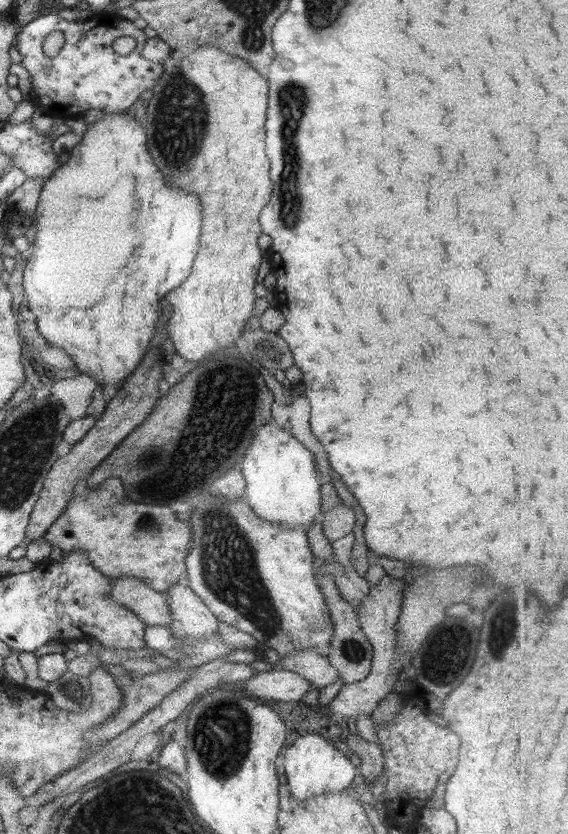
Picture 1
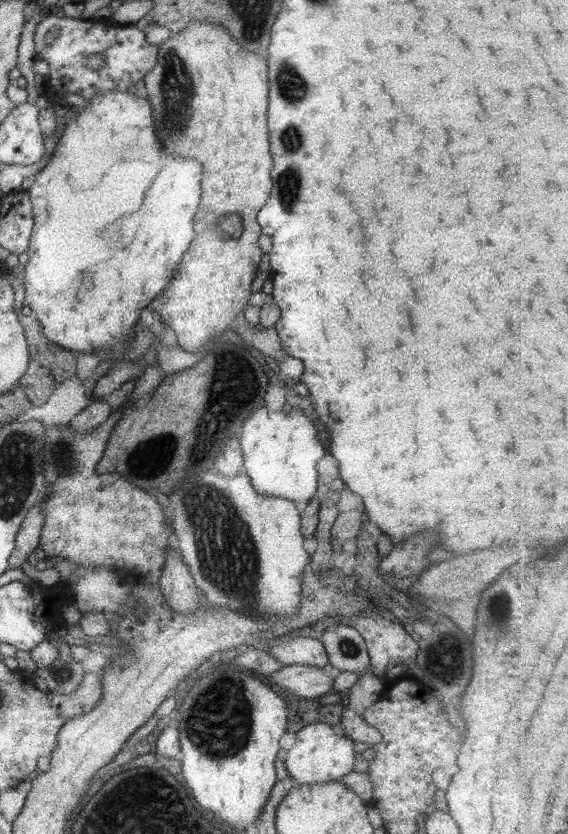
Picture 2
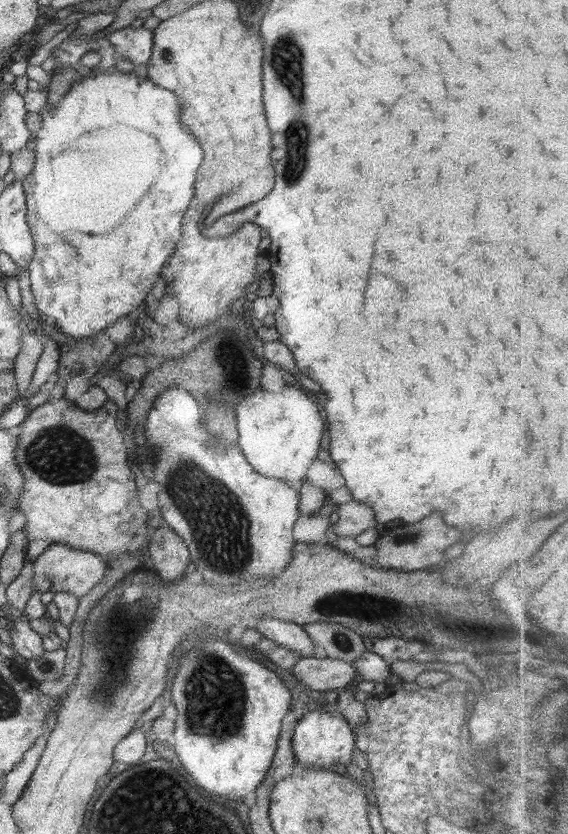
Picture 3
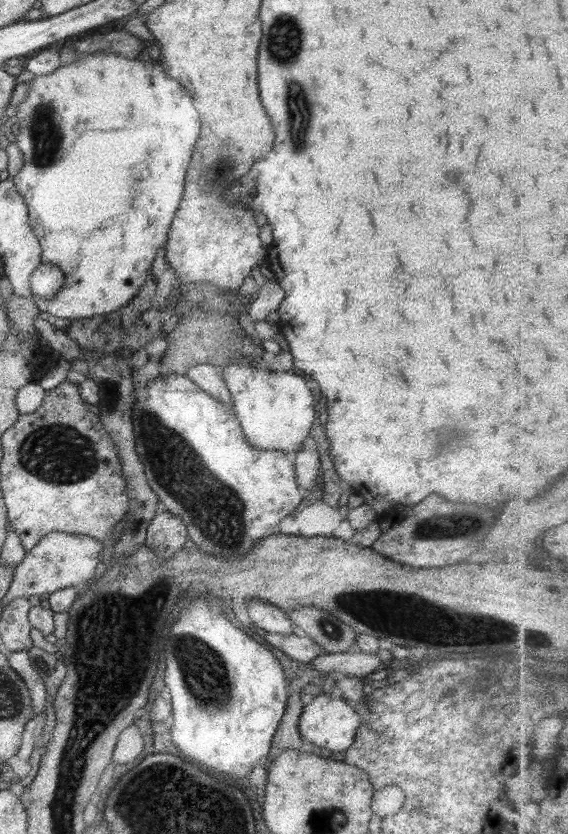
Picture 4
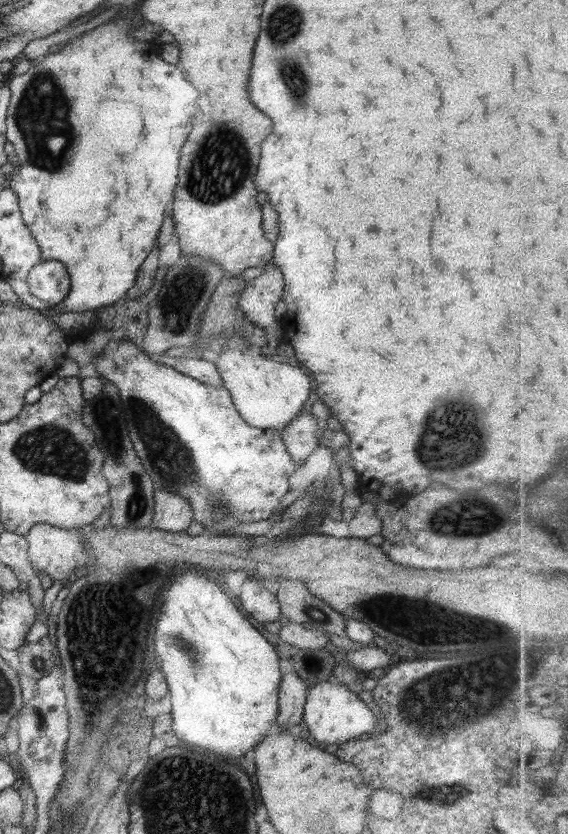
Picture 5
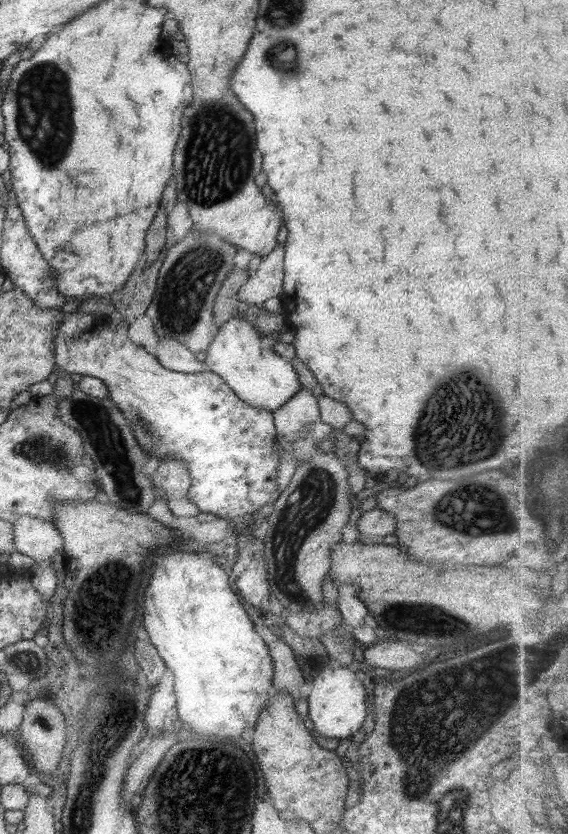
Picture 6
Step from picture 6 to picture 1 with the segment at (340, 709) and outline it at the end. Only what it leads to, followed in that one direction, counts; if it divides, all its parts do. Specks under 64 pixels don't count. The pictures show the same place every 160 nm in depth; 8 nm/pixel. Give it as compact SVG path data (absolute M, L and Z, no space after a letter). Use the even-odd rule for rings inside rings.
M306 733L293 741L293 744L287 747L283 766L288 793L294 804L303 802L313 794L342 793L358 772L353 759L347 759L331 742L325 741L316 733Z

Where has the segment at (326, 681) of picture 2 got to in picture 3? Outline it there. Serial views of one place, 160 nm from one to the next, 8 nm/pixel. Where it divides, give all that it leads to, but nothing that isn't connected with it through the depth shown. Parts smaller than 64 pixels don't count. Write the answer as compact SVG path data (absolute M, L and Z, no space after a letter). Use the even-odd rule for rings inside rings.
M305 657L297 659L290 668L290 675L309 690L340 690L355 679L352 662L335 658Z

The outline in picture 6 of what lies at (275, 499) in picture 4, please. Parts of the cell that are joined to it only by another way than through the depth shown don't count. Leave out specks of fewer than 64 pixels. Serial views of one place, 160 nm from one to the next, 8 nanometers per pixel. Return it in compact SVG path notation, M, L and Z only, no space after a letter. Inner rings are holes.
M76 311L65 313L65 317L62 322L60 322L53 342L54 361L56 365L60 366L65 374L80 374L81 376L93 377L103 382L108 390L108 397L116 404L123 418L128 422L128 427L140 450L145 450L147 454L150 454L159 462L166 458L176 458L176 460L183 460L183 463L187 463L185 467L187 467L187 473L189 473L189 479L191 479L190 488L188 489L188 500L192 504L195 504L199 513L207 513L211 515L211 517L215 516L229 521L236 516L255 514L263 504L274 500L277 494L275 477L277 477L277 467L279 467L279 462L282 457L279 456L277 449L275 449L276 432L274 431L272 413L241 402L222 381L222 378L219 378L208 369L204 369L202 372L196 372L195 374L183 374L163 368L155 356L149 354L143 347L135 345L127 338L128 325L125 322L114 325L111 323L109 317L108 320L107 322L105 318L91 315L90 313L77 313Z

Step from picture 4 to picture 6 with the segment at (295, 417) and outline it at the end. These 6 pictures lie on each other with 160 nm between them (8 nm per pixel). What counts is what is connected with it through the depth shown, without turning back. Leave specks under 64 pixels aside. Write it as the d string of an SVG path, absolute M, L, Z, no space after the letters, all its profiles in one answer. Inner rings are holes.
M235 316L229 318L218 327L203 363L205 368L222 378L241 402L272 413L293 398L302 386L297 379L297 371L290 363L273 350L261 349L261 337L246 320Z

